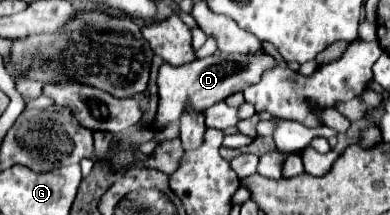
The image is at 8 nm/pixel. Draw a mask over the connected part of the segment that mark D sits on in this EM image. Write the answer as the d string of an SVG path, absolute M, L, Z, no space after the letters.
M260 49L254 55L224 55L224 53L216 51L214 55L210 55L206 59L196 59L188 65L180 65L180 67L172 67L172 65L164 63L160 67L160 75L158 75L158 87L160 87L158 123L168 125L168 123L178 121L178 117L186 109L186 103L190 103L192 109L208 109L214 103L220 103L226 97L258 83L262 73L276 65L278 65L278 61L264 49Z

